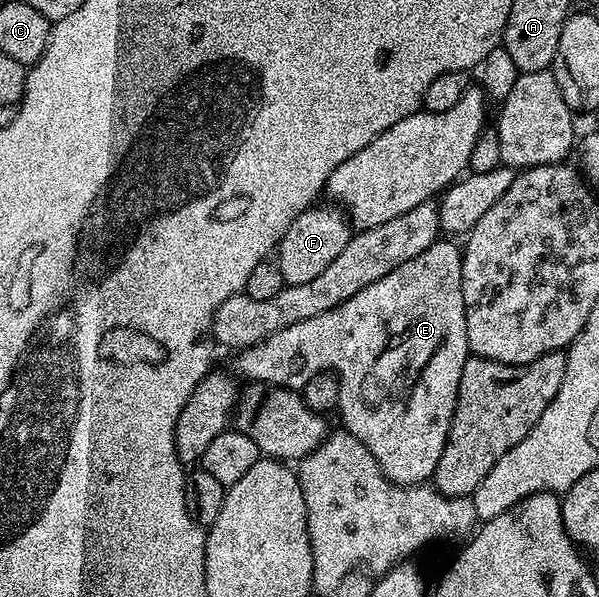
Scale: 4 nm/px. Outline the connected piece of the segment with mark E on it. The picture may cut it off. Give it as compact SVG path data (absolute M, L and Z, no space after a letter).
M444 240L433 242L431 248L419 252L419 256L407 260L407 264L399 264L399 268L395 268L393 271L387 272L387 276L375 280L375 284L367 284L367 288L355 292L355 296L351 296L351 300L343 300L343 304L339 304L327 312L319 312L319 316L311 316L311 320L291 324L291 328L283 328L279 332L267 336L267 340L263 340L259 344L249 346L246 350L236 351L234 358L237 359L233 362L234 368L238 370L236 373L242 379L245 377L246 383L265 382L268 386L282 386L295 391L300 391L301 387L307 384L307 380L311 380L311 376L331 372L339 384L336 413L341 414L341 422L345 425L342 426L344 433L355 436L355 440L359 440L359 444L363 444L363 448L367 448L367 452L371 452L371 456L375 456L375 464L379 464L379 468L383 472L383 476L387 476L387 480L406 488L420 487L433 477L435 468L439 464L439 456L443 456L443 448L447 444L447 436L455 412L455 400L459 396L459 376L463 376L463 364L471 357L467 340L467 316L465 315L463 288L461 287L463 250L458 243L457 246L453 243L456 241L445 241L449 242L444 242Z

